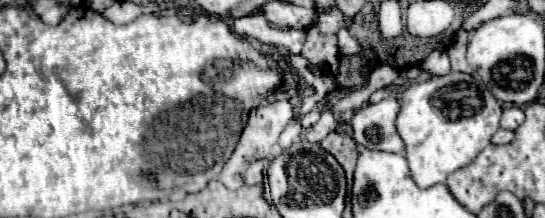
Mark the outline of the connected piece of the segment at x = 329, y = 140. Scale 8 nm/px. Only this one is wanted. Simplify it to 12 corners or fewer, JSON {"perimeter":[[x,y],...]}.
{"perimeter":[[330,132],[322,148],[330,152],[350,174],[354,172],[358,150],[344,132]]}

